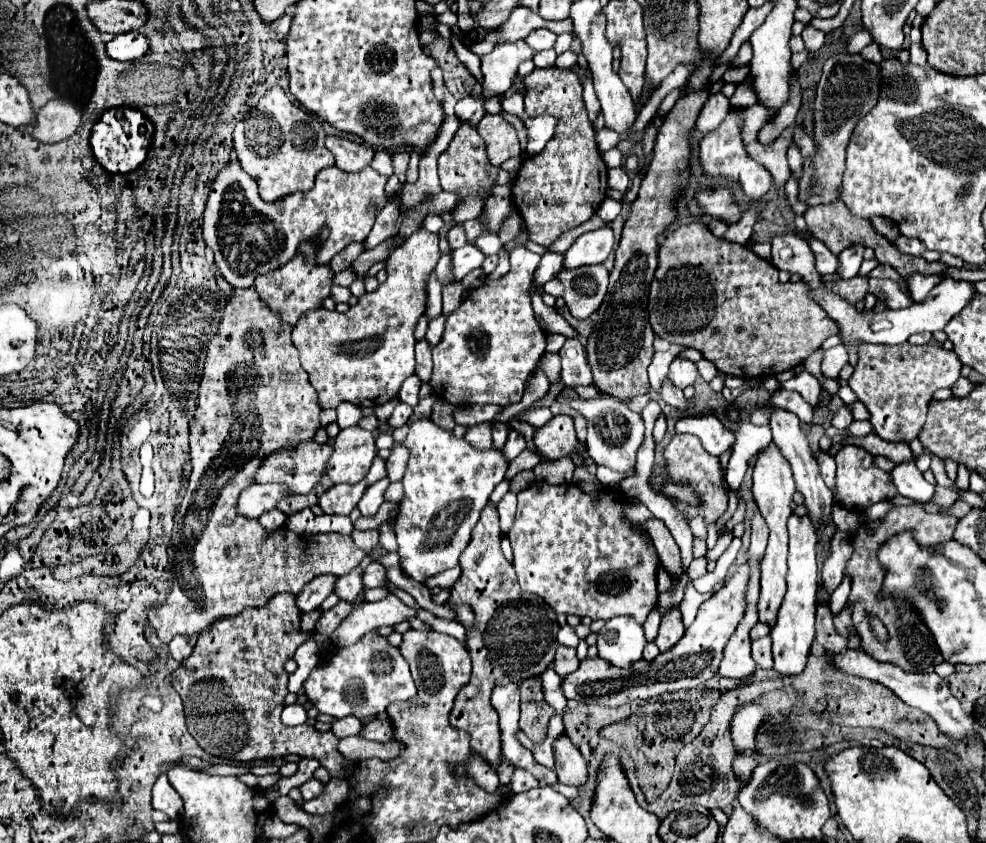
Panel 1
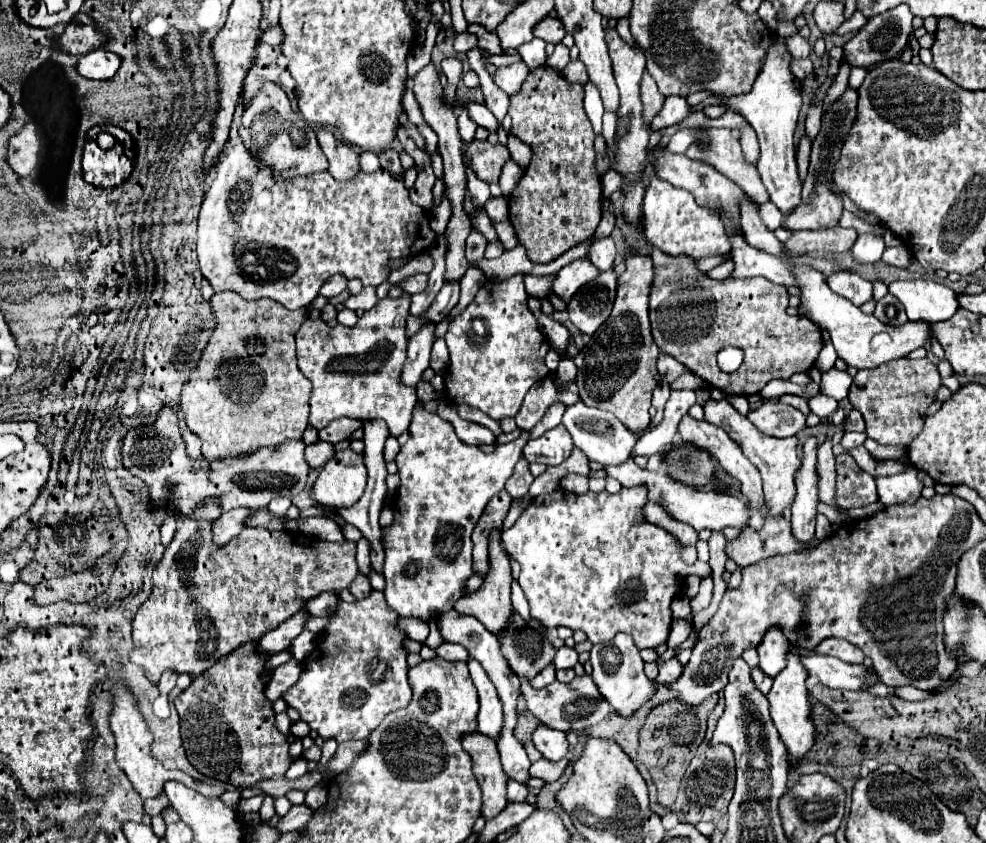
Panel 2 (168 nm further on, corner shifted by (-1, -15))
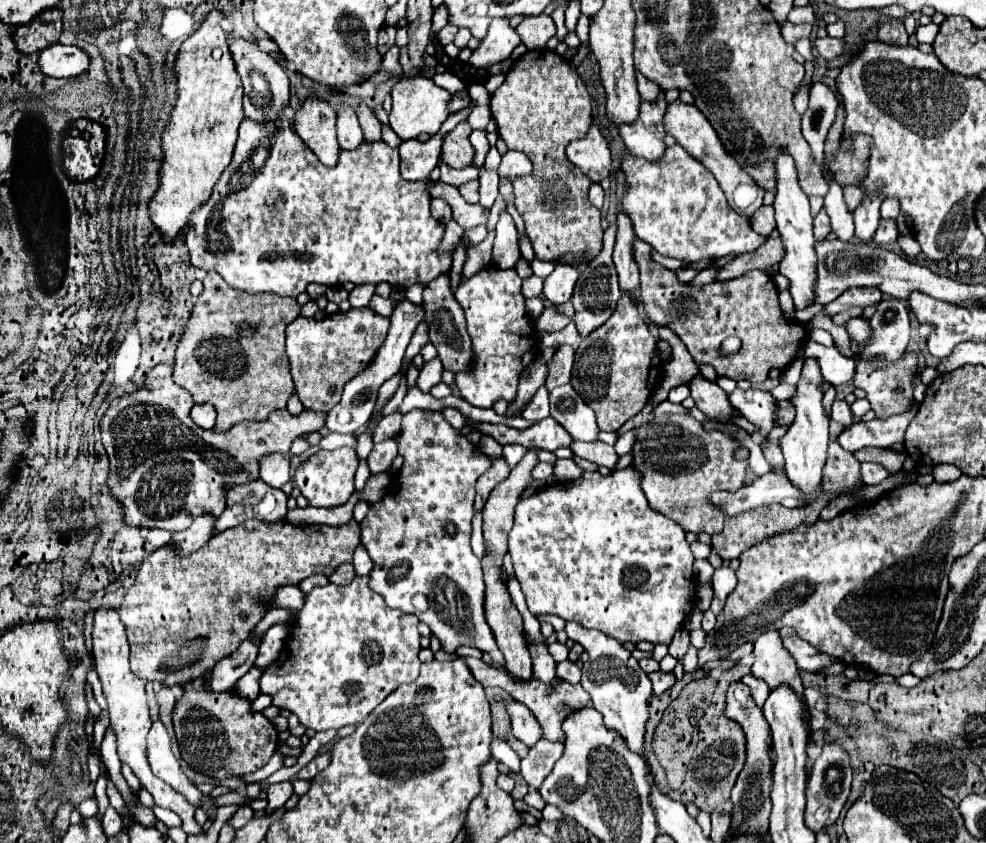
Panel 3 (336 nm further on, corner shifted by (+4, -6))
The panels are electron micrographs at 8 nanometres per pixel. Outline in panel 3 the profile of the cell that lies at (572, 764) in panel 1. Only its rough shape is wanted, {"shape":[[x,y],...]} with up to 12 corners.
{"shape":[[507,702],[513,736],[525,746],[541,740],[541,726],[521,702]]}

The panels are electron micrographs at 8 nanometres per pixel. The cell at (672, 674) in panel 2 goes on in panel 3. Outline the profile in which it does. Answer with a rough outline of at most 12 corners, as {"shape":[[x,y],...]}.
{"shape":[[661,670],[649,674],[653,694],[663,694],[675,684],[673,674]]}

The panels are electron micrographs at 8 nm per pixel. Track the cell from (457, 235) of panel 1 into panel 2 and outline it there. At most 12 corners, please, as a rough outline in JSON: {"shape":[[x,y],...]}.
{"shape":[[478,231],[466,239],[468,263],[484,257],[488,241]]}

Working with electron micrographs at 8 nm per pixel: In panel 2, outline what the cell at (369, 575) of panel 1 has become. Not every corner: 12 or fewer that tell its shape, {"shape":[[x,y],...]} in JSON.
{"shape":[[358,575],[350,591],[356,599],[364,599],[372,593],[370,579]]}

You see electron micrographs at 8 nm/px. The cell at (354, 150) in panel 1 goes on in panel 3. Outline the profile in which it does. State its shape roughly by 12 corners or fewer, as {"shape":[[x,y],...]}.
{"shape":[[305,98],[293,128],[325,166],[341,146],[335,110]]}

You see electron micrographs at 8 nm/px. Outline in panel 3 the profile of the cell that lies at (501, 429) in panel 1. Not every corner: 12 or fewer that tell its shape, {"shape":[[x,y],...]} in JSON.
{"shape":[[441,408],[441,414],[455,426],[465,426],[465,416],[457,408]]}

